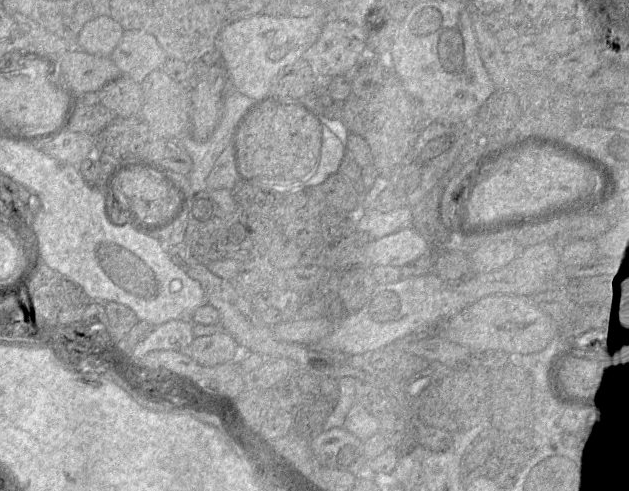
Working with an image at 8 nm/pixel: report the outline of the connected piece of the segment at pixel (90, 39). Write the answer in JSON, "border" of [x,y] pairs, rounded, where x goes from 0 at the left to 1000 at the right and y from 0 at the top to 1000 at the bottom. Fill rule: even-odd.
{"border":[[[173,33],[138,43],[121,79],[121,96],[153,114],[175,114],[196,71],[196,57]]]}

